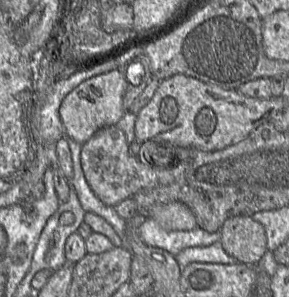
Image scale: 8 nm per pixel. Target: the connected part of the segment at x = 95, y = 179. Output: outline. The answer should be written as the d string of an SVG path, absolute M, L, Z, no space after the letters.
M116 125L98 130L81 150L85 178L94 194L107 206L115 207L142 189L167 186L183 176L183 163L165 162L163 166L145 163L130 152L125 133Z

